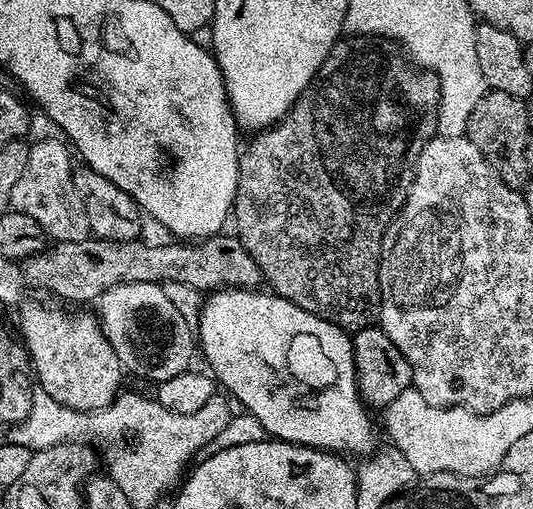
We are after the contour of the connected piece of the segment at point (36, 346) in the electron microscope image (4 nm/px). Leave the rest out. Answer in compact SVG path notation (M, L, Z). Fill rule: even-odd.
M21 302L18 307L19 338L27 350L39 390L50 393L54 401L75 411L100 411L109 407L121 394L120 382L126 379L126 372L105 337L99 318L91 314L63 315L60 311L28 302Z

